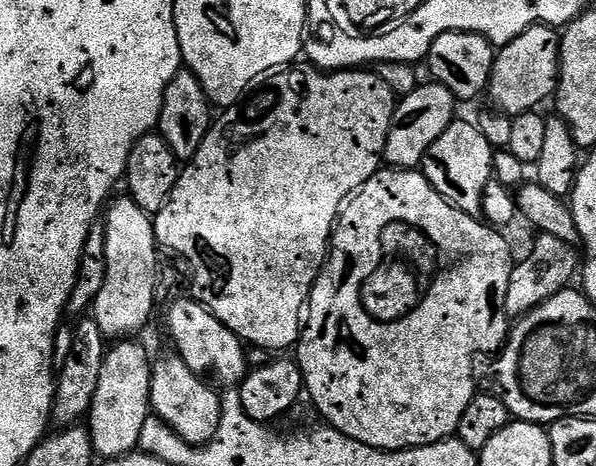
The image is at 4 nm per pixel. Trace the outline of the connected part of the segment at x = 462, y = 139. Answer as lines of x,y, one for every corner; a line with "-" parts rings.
454,120
453,124
431,143
423,162
425,178
445,201
460,213
481,213
483,191
489,181
494,180
493,155
495,148
487,141
476,124

